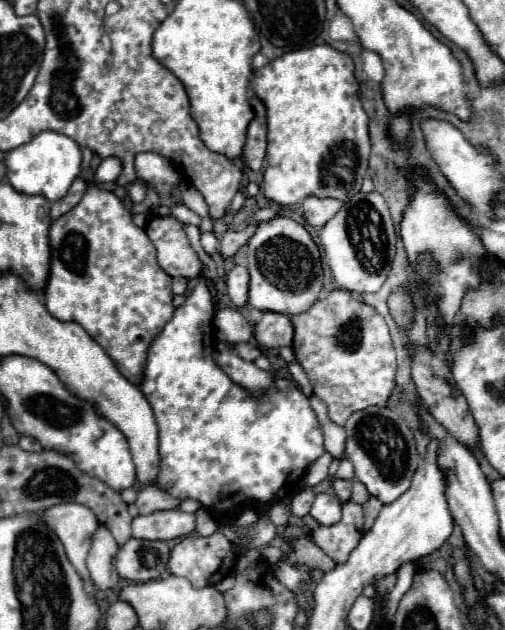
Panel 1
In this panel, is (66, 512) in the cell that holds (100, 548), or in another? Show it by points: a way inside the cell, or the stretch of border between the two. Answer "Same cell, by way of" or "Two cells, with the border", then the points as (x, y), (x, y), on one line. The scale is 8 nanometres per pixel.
Two cells, with the border (90, 579), (86, 558), (91, 548), (92, 532), (95, 532), (100, 524)

